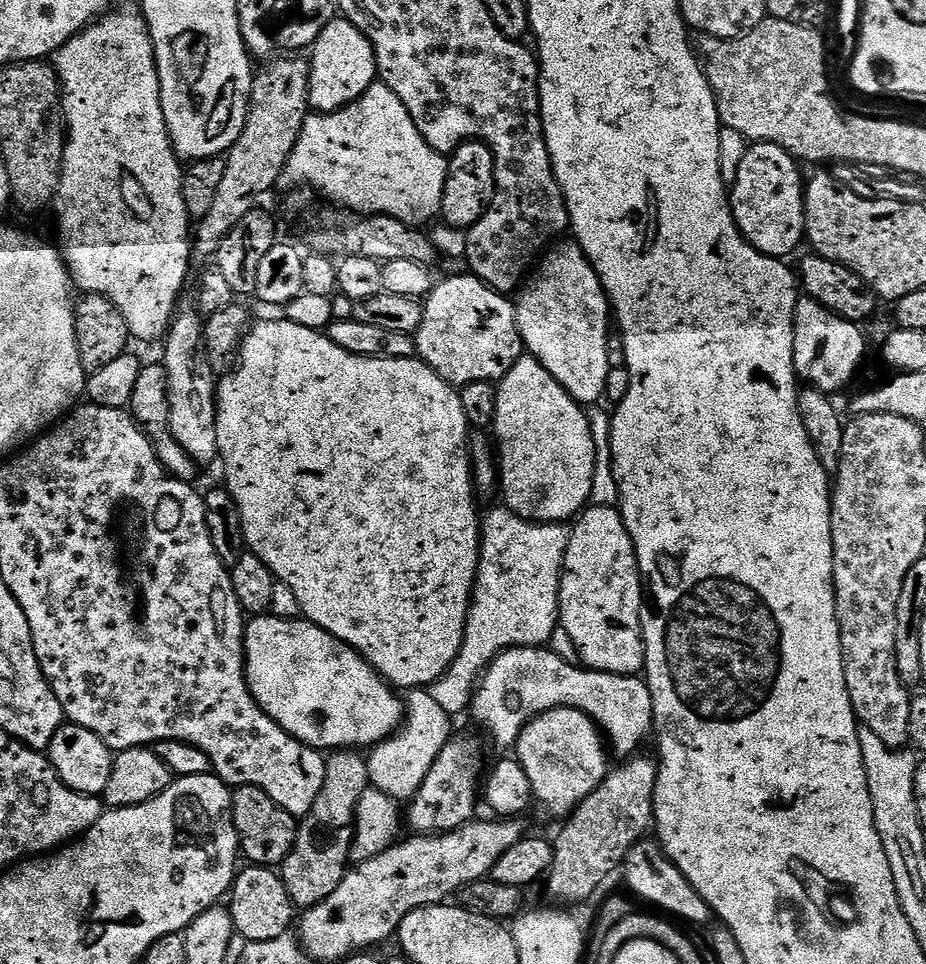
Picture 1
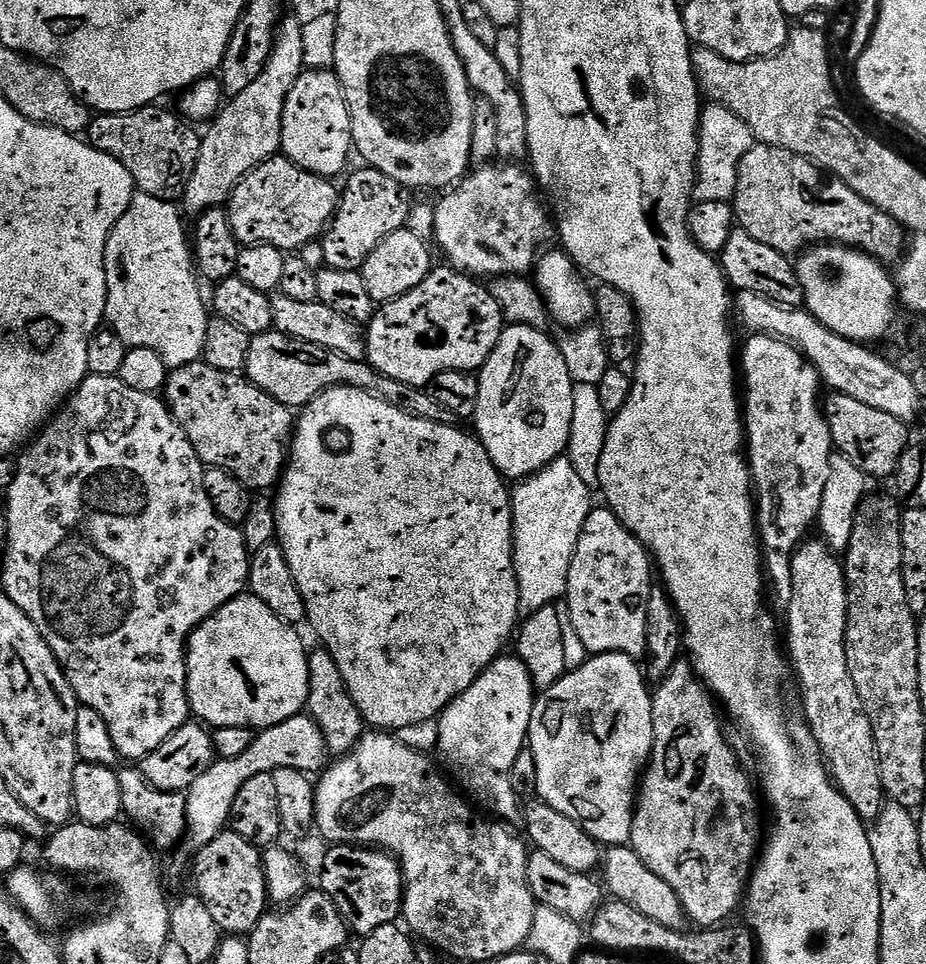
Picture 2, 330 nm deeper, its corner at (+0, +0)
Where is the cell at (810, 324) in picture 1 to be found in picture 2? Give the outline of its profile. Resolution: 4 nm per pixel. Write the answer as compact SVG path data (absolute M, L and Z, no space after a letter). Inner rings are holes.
M752 334L747 338L749 340L746 341L745 344L743 341L742 347L738 352L738 368L742 373L742 419L746 433L746 459L752 474L754 503L756 505L756 523L758 525L758 535L762 545L762 560L766 565L766 576L770 581L771 587L772 584L776 587L776 592L781 596L781 601L786 602L792 596L792 555L796 553L796 549L804 543L806 537L811 533L808 531L810 531L811 528L813 531L814 525L820 519L822 490L826 490L826 478L830 478L830 458L834 454L834 445L832 442L832 435L830 434L830 426L824 417L822 395L820 396L822 381L816 367L813 366L793 344L787 344L784 340L777 338L777 336Z

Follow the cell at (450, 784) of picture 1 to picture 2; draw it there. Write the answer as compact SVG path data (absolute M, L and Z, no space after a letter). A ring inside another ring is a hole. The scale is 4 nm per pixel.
M333 844L324 856L319 891L327 894L338 906L342 918L357 937L369 936L378 926L395 924L401 919L404 906L404 872L400 861L391 852L375 846Z

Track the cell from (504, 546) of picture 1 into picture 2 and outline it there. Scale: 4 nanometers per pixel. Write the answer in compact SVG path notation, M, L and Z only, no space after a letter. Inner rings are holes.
M561 458L511 489L512 561L518 578L520 611L531 614L555 605L568 595L570 562L582 534L582 526L594 507L593 493L578 478L574 466Z

